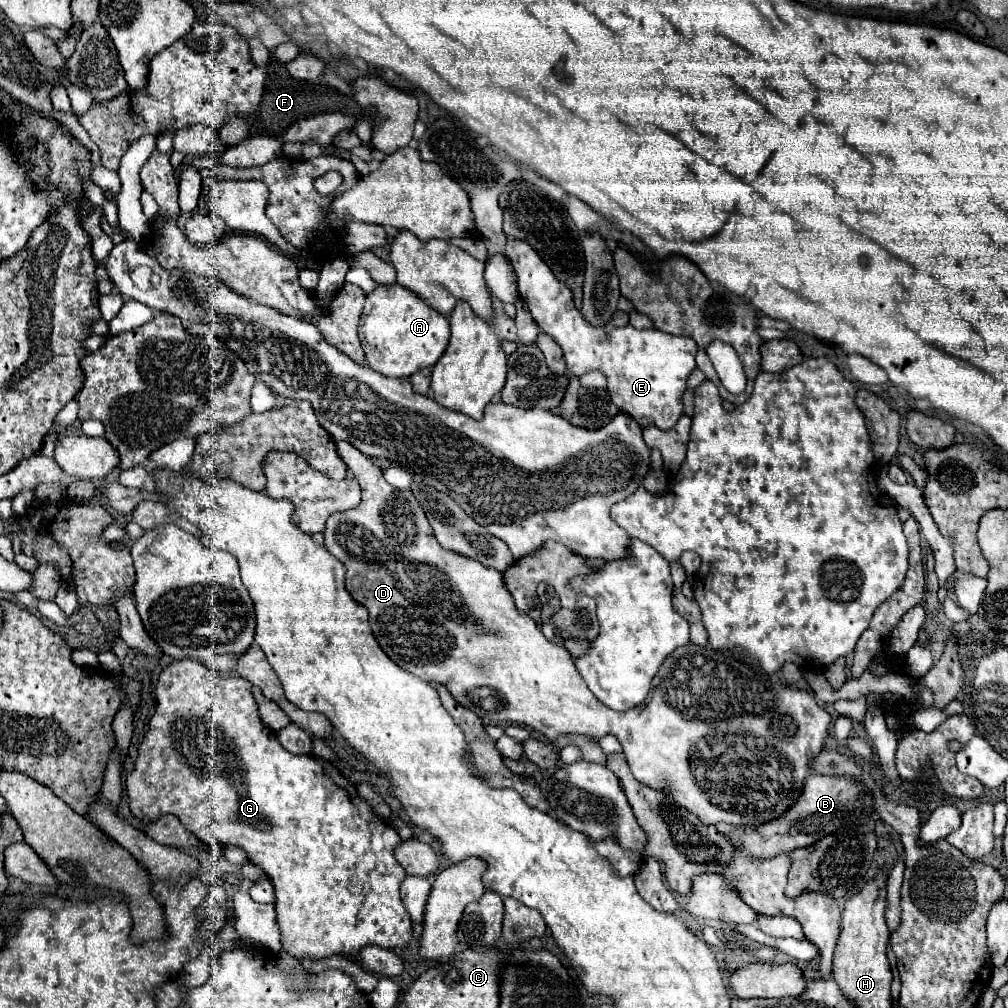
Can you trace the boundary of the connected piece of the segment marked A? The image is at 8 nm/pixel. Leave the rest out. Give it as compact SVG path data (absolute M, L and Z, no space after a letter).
M378 285L368 297L358 327L366 363L386 377L410 377L424 367L432 367L448 347L450 325L444 315L428 307L406 287Z

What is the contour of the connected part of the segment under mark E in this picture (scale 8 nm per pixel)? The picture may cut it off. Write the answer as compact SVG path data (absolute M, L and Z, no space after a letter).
M508 239L504 255L514 267L518 279L518 291L528 305L532 319L542 333L554 337L564 351L568 373L580 377L588 371L600 371L608 379L608 391L612 403L640 423L642 429L656 425L668 431L682 417L682 395L686 391L686 379L694 371L694 357L698 353L692 337L676 337L658 329L638 331L632 325L606 333L602 327L592 327L582 313L574 307L572 291L566 283L560 283L552 269L536 255L536 249L522 239Z

